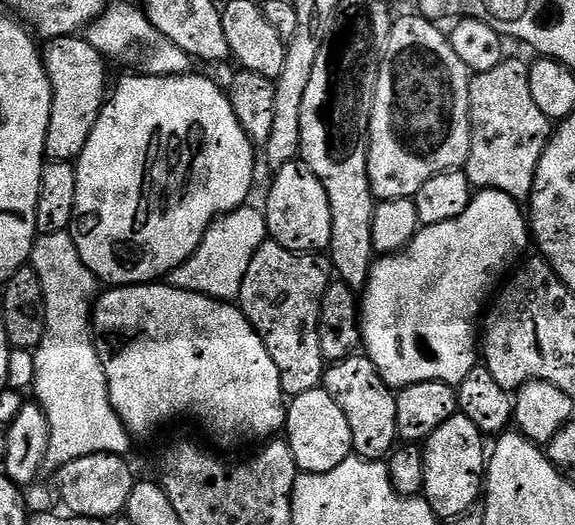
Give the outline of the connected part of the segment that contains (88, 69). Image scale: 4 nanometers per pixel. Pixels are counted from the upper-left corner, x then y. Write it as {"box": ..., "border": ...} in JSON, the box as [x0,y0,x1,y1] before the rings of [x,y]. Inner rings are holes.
{"box":[42,36,109,163],"border":[[[83,36],[51,39],[42,53],[52,85],[50,128],[46,132],[44,156],[54,162],[75,163],[82,148],[86,148],[86,140],[90,140],[90,132],[94,132],[94,124],[106,101],[109,63]]]}

